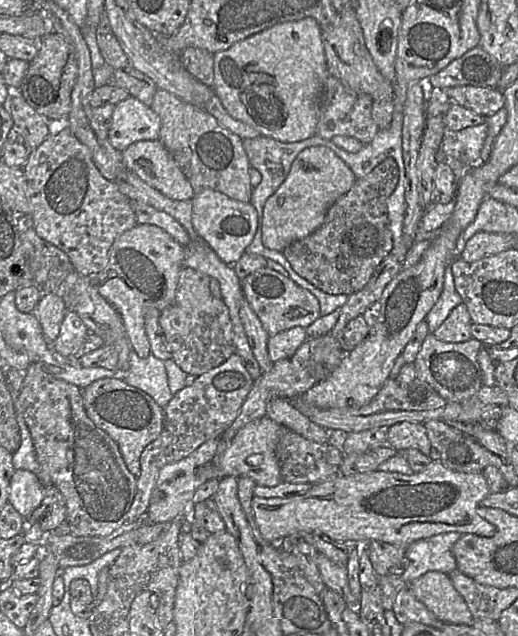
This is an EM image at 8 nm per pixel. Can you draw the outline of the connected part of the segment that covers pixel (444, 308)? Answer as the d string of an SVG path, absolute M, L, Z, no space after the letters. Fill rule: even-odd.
M448 265L445 270L442 292L425 318L430 333L433 333L448 317L452 309L461 303L463 303L462 298L455 289L454 277Z

